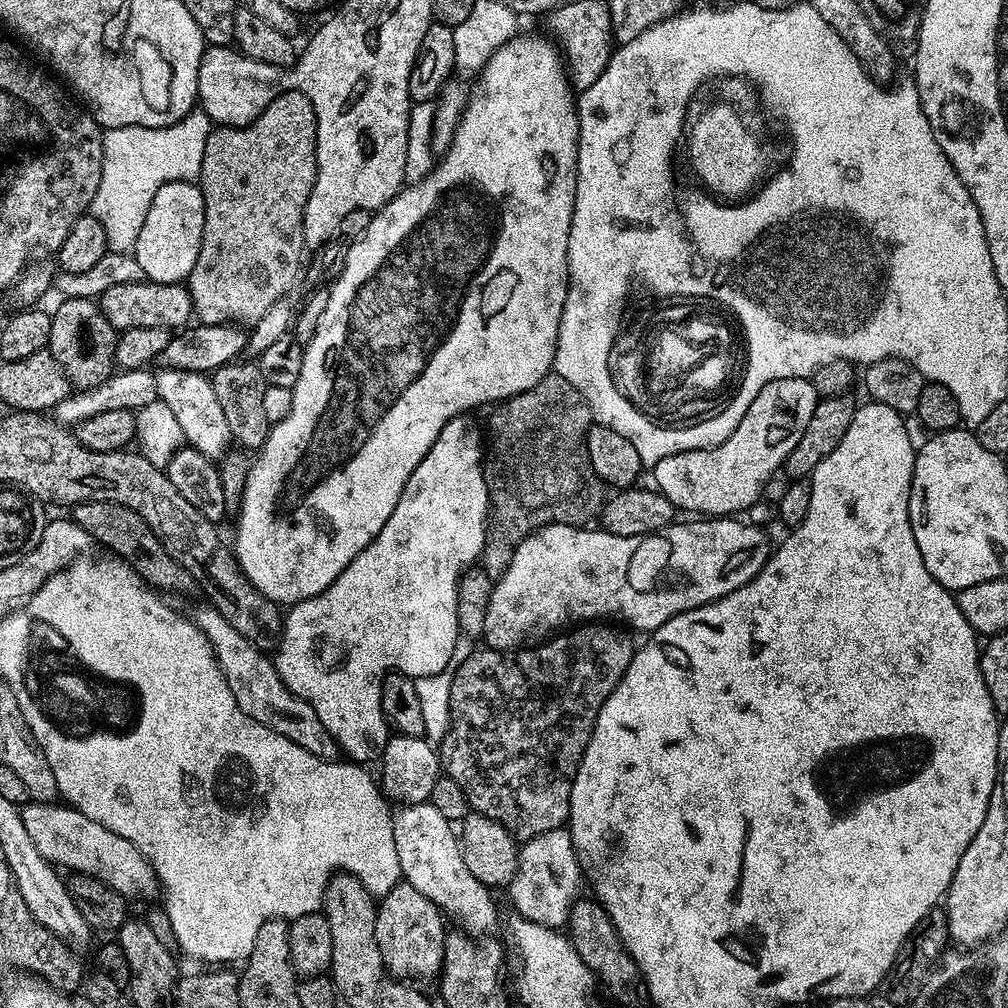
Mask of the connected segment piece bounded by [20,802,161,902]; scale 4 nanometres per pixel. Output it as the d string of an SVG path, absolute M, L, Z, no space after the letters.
M29 802L23 805L20 816L35 849L52 865L68 868L69 873L92 876L132 902L148 900L155 892L157 895L161 891L156 871L138 850L138 846L134 846L134 842L114 834L114 830L106 830L106 826L86 818L86 814L67 803Z

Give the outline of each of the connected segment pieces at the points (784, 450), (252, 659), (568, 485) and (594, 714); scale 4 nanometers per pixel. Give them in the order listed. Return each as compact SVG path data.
M777 376L773 378L768 384L764 384L762 386L762 390L758 390L758 398L754 398L754 402L750 402L750 410L746 410L746 418L742 418L742 422L738 422L738 430L734 430L734 434L730 434L730 438L726 438L726 442L722 442L722 446L714 446L713 448L703 448L702 450L690 450L689 452L679 452L678 454L670 454L666 458L662 458L662 462L658 462L652 469L652 476L656 479L656 484L654 483L655 491L661 492L663 496L668 499L674 505L677 510L681 513L684 512L696 512L692 514L699 514L701 517L704 518L728 518L731 517L733 514L740 514L736 512L740 512L743 508L748 508L751 506L752 503L755 502L756 499L759 498L760 495L764 492L764 487L768 484L768 479L771 478L775 472L779 473L784 466L784 460L790 454L790 450L794 450L794 446L798 446L798 438L802 438L802 430L806 430L806 422L810 422L810 414L814 414L814 410L816 409L816 401L818 397L816 395L816 391L814 390L814 386L812 385L811 379L808 378L782 378L781 376Z
M203 607L197 610L196 616L194 615L194 623L210 642L215 659L239 708L250 718L254 718L254 722L282 734L282 738L290 738L290 742L302 746L302 750L310 750L310 754L314 754L318 759L337 759L336 740L326 730L326 726L318 722L318 714L314 714L310 704L294 695L282 682L275 663L235 630L230 622L226 622L226 618L221 616L218 609Z
M555 370L544 376L538 386L530 386L530 390L511 396L509 400L497 403L493 408L496 409L488 420L488 428L486 424L486 451L482 456L489 506L482 566L488 576L499 578L506 566L510 566L514 550L518 550L518 546L523 544L530 533L537 532L548 524L591 525L592 519L601 515L606 503L606 488L596 475L586 446L588 430L594 423L591 407L577 388L566 382L566 378L559 376Z
M584 622L571 630L553 635L545 642L537 646L525 646L519 650L501 650L487 646L477 647L466 658L466 662L455 665L452 672L452 689L450 690L450 726L444 739L439 741L439 761L442 765L443 775L454 778L458 786L468 799L469 809L494 822L498 822L517 841L523 842L534 838L538 834L546 834L546 830L565 827L568 823L568 811L570 810L570 790L576 777L578 766L584 757L586 746L592 737L592 731L596 725L598 714L606 702L606 698L616 689L617 682L624 677L626 670L632 661L634 643L627 636L629 633L615 632L604 622Z

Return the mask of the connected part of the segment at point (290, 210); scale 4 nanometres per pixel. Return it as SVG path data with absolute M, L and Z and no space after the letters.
M291 90L284 92L280 97L274 98L272 102L258 115L258 118L243 128L236 127L213 127L211 134L206 138L206 154L202 154L202 170L198 177L198 183L204 195L204 229L202 230L202 246L198 250L198 262L194 262L194 270L190 270L186 287L192 299L192 311L195 319L202 324L235 324L237 326L251 326L257 324L270 310L270 306L281 303L284 296L292 288L296 275L301 275L302 261L306 256L306 245L304 243L304 211L306 202L312 193L312 187L316 181L316 111L306 98L306 94Z

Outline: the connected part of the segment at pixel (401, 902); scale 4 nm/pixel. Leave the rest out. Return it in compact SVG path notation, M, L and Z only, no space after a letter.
M401 882L393 886L376 905L374 938L378 938L378 950L382 954L384 971L389 977L405 982L435 981L444 965L445 917L440 909L414 886Z

